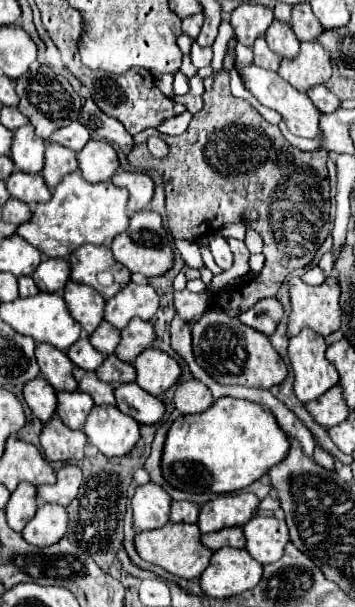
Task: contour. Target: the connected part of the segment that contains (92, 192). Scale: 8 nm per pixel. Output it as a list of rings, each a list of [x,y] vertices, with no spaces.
[[[74,171],[74,173],[70,173],[70,175],[66,175],[62,179],[62,183],[54,189],[50,201],[38,203],[34,207],[32,219],[28,223],[22,223],[16,233],[20,237],[24,237],[30,245],[34,245],[44,257],[48,253],[70,253],[72,255],[72,251],[76,251],[78,247],[82,247],[86,243],[92,243],[92,245],[110,245],[116,235],[120,235],[122,231],[128,229],[130,217],[128,217],[128,211],[126,211],[126,203],[128,203],[128,191],[112,185],[110,181],[92,185],[92,183],[88,183],[80,175],[80,171]]]

